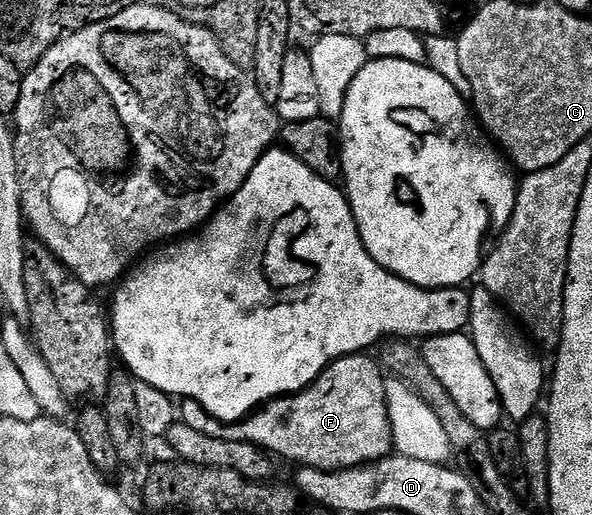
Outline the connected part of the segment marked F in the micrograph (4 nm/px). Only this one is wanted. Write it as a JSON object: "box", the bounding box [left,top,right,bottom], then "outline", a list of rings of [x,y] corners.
{"box":[253,352,394,470],"outline":[[[361,352],[339,358],[299,394],[267,403],[257,415],[260,430],[253,439],[277,459],[289,458],[319,470],[350,470],[389,457],[394,445],[384,387],[386,374],[375,357],[368,357],[372,356]]]}

